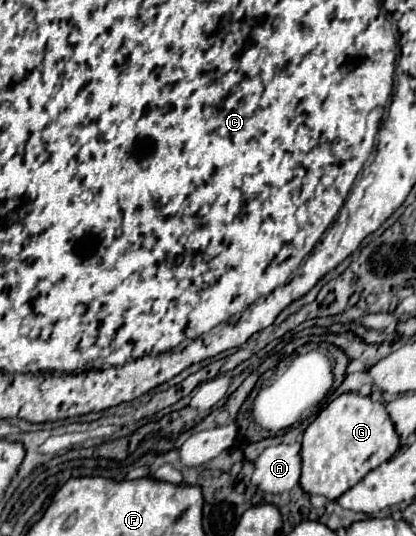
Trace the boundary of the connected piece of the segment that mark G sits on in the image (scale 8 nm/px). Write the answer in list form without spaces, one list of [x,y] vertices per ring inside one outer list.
[[[340,394],[334,398],[318,416],[316,420],[306,428],[302,438],[302,476],[300,476],[300,488],[306,494],[320,494],[328,500],[340,498],[346,490],[350,490],[354,484],[358,484],[370,470],[392,458],[392,454],[400,448],[398,434],[394,430],[394,424],[384,408],[384,404],[374,402],[370,396],[360,394]]]

